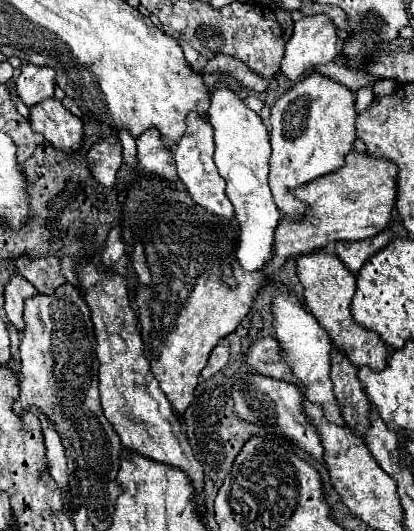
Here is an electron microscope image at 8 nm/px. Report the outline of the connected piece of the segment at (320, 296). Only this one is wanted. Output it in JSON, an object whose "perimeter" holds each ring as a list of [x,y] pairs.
{"perimeter":[[[315,250],[311,254],[303,254],[297,258],[297,276],[305,288],[305,304],[317,322],[327,330],[333,344],[341,348],[355,366],[369,368],[385,368],[389,348],[377,336],[377,332],[363,328],[351,316],[351,298],[355,294],[355,274],[339,260],[337,254],[329,254],[325,250]]]}

